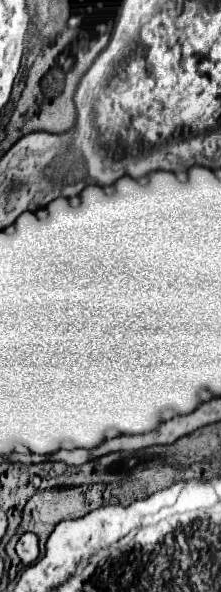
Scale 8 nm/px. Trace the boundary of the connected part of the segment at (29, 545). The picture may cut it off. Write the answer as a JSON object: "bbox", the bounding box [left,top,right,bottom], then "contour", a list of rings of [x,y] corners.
{"bbox":[17,533,39,565],"contour":[[[23,533],[21,539],[17,541],[17,555],[25,565],[35,563],[35,559],[39,557],[39,543],[37,543],[37,535],[33,533]]]}

